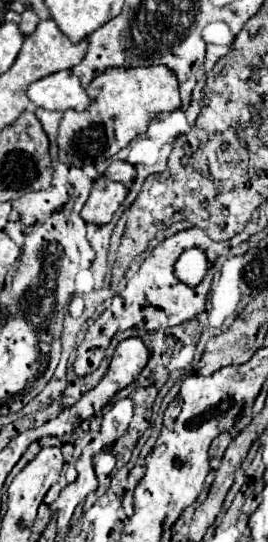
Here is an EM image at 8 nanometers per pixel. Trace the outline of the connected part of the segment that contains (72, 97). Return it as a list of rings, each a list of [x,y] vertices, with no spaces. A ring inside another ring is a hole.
[[[70,69],[34,81],[28,87],[26,95],[34,105],[54,111],[84,111],[90,105],[90,99],[80,85],[80,79]]]

